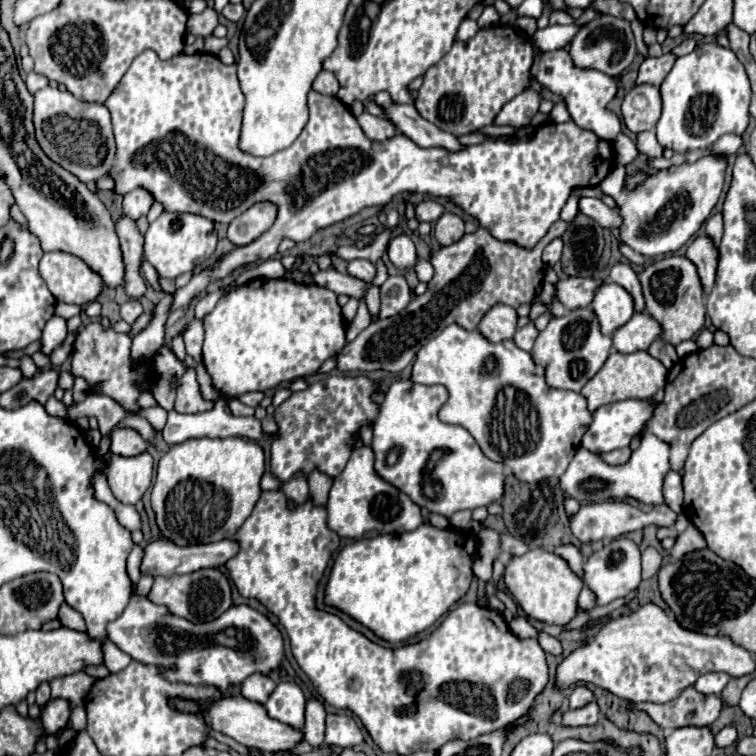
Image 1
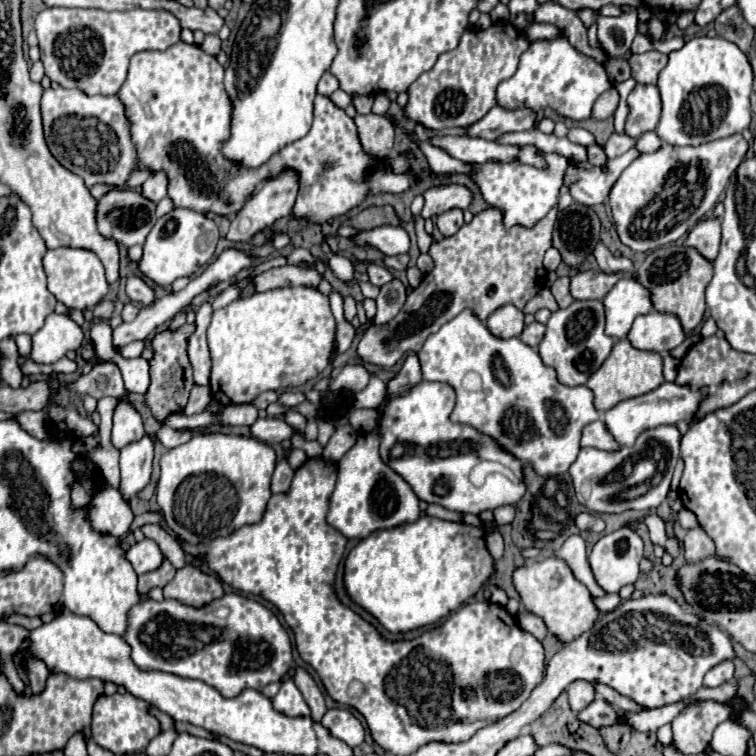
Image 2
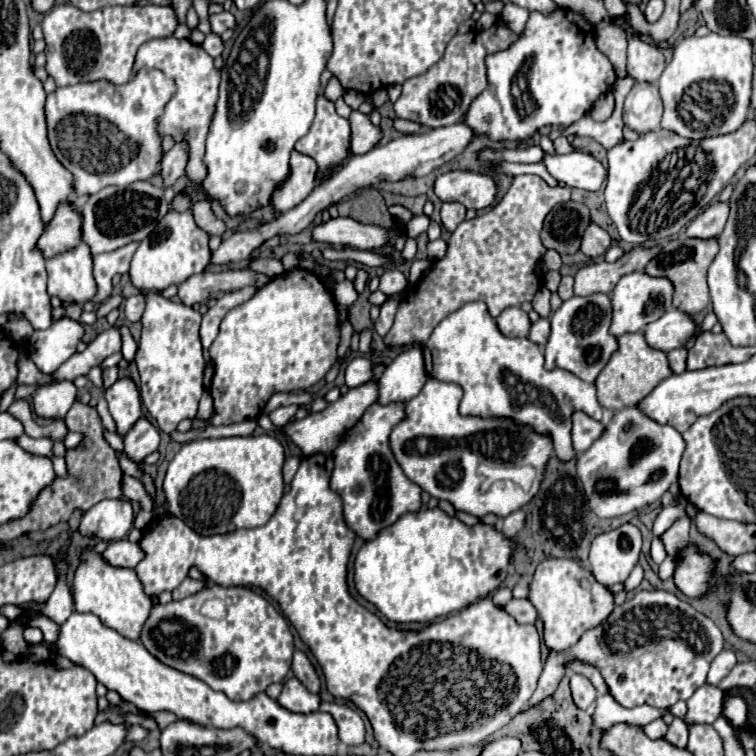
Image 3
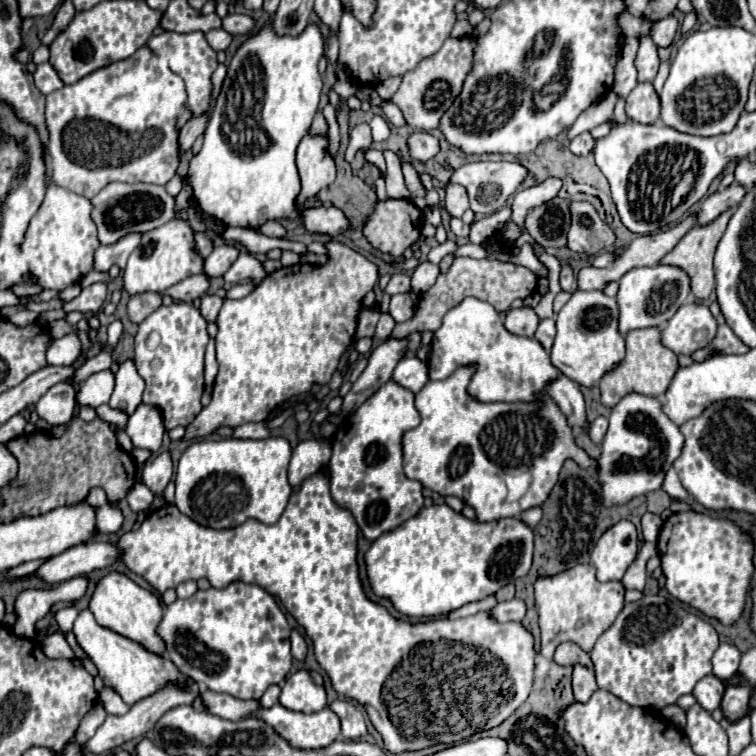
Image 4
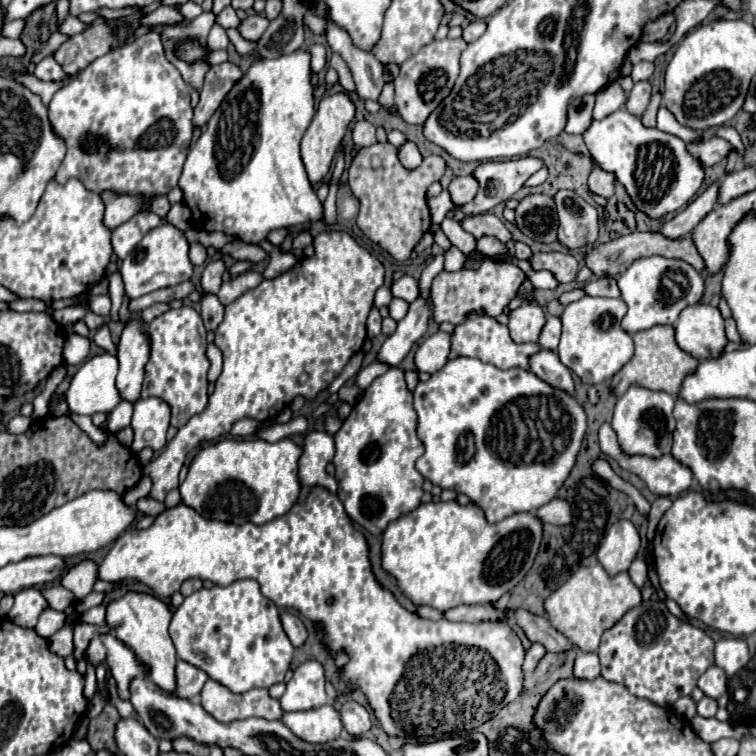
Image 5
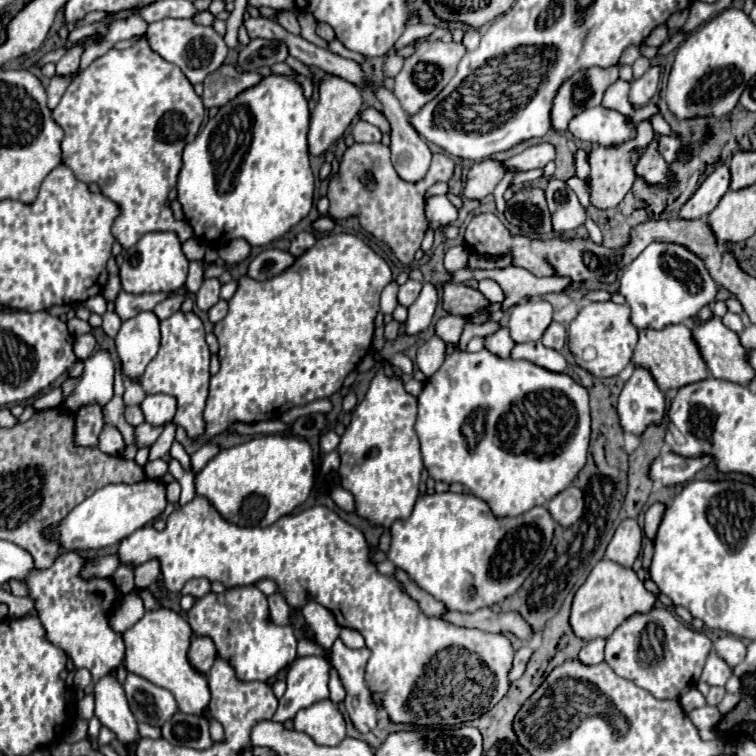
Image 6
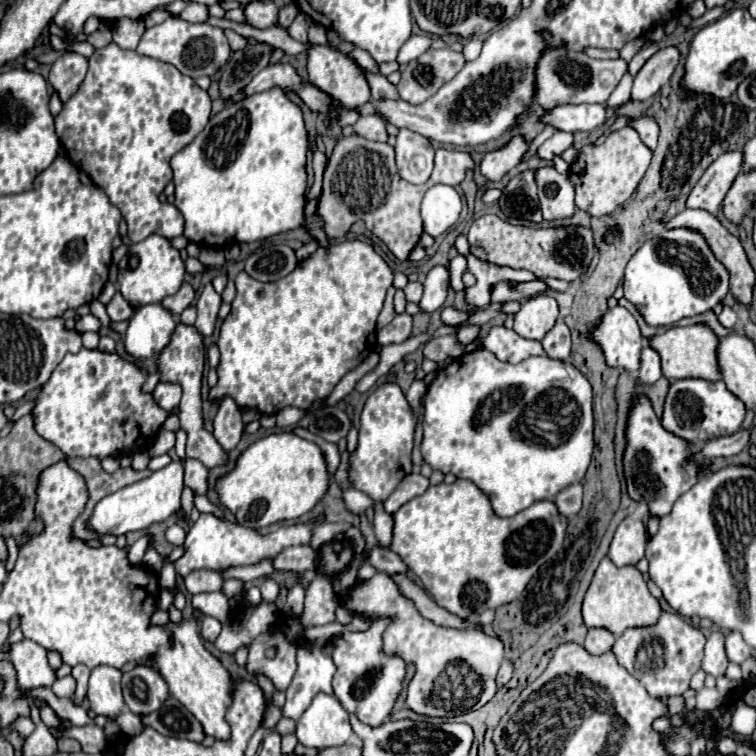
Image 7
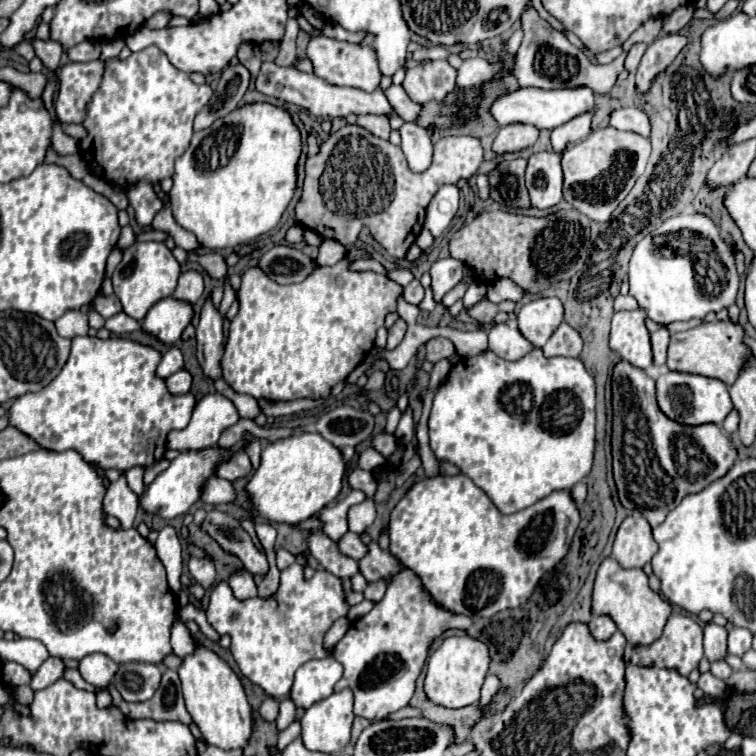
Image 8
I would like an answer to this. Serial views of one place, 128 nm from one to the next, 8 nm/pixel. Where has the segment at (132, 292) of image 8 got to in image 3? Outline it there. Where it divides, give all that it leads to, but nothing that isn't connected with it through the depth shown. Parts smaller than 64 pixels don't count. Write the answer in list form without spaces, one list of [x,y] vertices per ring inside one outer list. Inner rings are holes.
[[[168,212],[156,230],[144,238],[132,258],[130,280],[138,290],[162,292],[168,286],[178,286],[192,274],[200,274],[210,264],[208,234],[200,230],[192,218],[192,212]]]

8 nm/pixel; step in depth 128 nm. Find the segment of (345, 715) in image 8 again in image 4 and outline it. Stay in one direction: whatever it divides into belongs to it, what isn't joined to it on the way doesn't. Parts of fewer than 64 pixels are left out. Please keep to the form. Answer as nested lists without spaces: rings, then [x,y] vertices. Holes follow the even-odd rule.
[[[274,704],[272,708],[262,708],[260,718],[280,732],[294,748],[326,748],[340,736],[340,718],[328,706],[304,714]]]

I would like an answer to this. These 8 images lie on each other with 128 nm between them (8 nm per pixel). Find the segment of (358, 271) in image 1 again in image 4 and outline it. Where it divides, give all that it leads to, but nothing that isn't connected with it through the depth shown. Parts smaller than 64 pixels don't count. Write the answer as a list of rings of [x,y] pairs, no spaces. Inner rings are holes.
[[[394,274],[392,278],[390,278],[390,282],[388,282],[388,286],[386,286],[386,292],[390,294],[390,296],[394,296],[394,294],[404,294],[404,292],[410,292],[412,288],[410,288],[410,276],[406,276],[406,274]]]

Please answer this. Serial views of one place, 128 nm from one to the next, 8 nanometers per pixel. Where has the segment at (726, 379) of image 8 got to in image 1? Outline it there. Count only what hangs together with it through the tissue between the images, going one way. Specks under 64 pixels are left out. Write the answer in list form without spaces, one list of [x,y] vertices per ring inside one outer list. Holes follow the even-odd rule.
[[[614,350],[608,356],[606,364],[598,370],[598,374],[586,382],[582,394],[588,400],[588,410],[594,412],[604,404],[626,400],[626,398],[652,398],[666,384],[666,378],[668,378],[668,370],[664,368],[664,364],[660,364],[660,360],[656,360],[648,352],[622,354]]]

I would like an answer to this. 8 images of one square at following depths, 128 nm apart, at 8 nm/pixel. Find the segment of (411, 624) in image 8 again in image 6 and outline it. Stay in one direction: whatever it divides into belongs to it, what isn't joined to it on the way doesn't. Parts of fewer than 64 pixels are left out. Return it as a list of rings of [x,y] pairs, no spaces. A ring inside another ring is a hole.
[[[336,638],[336,642],[332,644],[332,648],[330,650],[324,650],[320,644],[316,644],[316,642],[310,642],[310,640],[300,640],[298,642],[298,656],[308,656],[308,654],[324,654],[328,660],[330,660],[330,664],[332,664],[332,668],[338,672],[338,676],[340,676],[340,680],[342,680],[342,686],[344,686],[344,690],[346,690],[346,700],[344,700],[344,706],[346,706],[346,712],[348,712],[348,716],[350,716],[350,720],[354,722],[354,726],[360,730],[360,732],[368,732],[368,730],[372,730],[374,726],[376,726],[376,722],[378,722],[378,704],[374,702],[374,698],[372,698],[372,690],[368,688],[368,684],[366,684],[366,680],[364,680],[364,670],[366,670],[366,662],[368,662],[368,658],[370,658],[370,650],[364,646],[364,648],[360,648],[360,650],[352,650],[352,648],[348,648],[340,638]]]

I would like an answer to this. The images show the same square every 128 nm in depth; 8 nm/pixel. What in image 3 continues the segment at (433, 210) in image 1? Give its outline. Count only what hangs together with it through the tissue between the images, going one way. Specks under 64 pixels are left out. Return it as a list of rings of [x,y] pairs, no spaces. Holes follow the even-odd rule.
[[[452,170],[438,176],[434,190],[442,202],[460,202],[466,208],[486,210],[496,202],[498,182],[494,174]],[[424,214],[418,216],[418,218],[414,218],[414,220],[408,224],[408,236],[410,236],[410,242],[408,242],[408,244],[416,242],[416,236],[422,234],[422,232],[426,232],[426,230],[428,230],[428,218],[426,218]]]

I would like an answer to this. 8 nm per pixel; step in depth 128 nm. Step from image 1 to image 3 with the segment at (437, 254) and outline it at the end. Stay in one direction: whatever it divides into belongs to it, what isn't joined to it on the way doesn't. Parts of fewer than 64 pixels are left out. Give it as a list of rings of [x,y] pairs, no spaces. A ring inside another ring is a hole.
[[[528,174],[516,176],[514,184],[510,186],[508,194],[502,198],[500,204],[496,204],[488,214],[482,214],[482,216],[476,216],[474,220],[462,222],[454,230],[454,234],[448,242],[446,256],[432,264],[428,276],[400,304],[394,326],[384,336],[384,342],[388,346],[406,346],[406,344],[414,344],[414,342],[424,344],[424,340],[428,340],[428,336],[432,334],[432,328],[436,328],[436,324],[444,316],[448,316],[448,312],[454,312],[456,308],[460,308],[460,304],[466,304],[472,300],[486,302],[488,310],[494,318],[510,306],[520,306],[522,302],[532,302],[534,294],[542,286],[542,280],[534,274],[534,266],[536,266],[536,260],[546,252],[546,248],[540,242],[540,228],[542,228],[544,216],[554,208],[554,204],[564,202],[568,198],[570,198],[568,186],[560,186],[560,184],[548,186],[540,176],[528,176]]]

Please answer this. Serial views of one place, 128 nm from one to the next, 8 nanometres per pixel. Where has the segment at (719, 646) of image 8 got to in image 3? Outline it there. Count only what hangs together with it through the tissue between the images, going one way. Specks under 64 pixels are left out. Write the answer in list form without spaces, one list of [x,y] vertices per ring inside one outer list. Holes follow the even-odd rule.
[[[702,684],[688,700],[688,714],[686,724],[690,722],[704,722],[712,724],[722,714],[722,698],[724,692],[718,686]]]

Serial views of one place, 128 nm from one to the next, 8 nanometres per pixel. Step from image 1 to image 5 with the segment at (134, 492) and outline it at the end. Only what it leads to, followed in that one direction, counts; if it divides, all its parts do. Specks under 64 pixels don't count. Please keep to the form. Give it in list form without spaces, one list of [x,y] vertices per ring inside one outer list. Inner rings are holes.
[[[140,398],[134,402],[134,442],[130,449],[138,454],[150,446],[154,452],[162,452],[166,446],[166,430],[170,426],[170,406],[160,398]]]

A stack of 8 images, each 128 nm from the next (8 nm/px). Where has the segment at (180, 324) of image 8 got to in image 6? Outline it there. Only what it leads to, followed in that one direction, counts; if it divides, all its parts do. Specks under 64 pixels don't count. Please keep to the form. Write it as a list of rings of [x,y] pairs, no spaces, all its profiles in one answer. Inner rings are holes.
[[[140,312],[132,320],[122,322],[122,328],[120,328],[118,336],[116,336],[116,354],[118,354],[120,362],[122,362],[124,374],[128,378],[142,376],[148,362],[156,356],[158,346],[160,346],[160,318],[154,312]]]

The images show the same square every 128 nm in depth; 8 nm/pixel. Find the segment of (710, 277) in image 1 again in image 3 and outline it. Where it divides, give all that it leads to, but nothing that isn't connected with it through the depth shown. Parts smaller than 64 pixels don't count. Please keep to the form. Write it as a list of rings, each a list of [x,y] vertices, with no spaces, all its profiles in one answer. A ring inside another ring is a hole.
[[[714,202],[702,214],[698,214],[686,228],[688,238],[716,238],[724,230],[728,220],[728,202]]]

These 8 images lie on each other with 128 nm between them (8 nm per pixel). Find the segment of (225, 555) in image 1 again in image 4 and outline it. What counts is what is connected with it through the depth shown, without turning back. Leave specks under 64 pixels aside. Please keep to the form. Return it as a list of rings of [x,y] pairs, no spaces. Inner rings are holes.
[[[86,542],[76,548],[70,548],[68,552],[44,560],[40,568],[30,576],[42,578],[48,584],[58,584],[74,576],[84,576],[90,574],[92,570],[104,568],[112,564],[116,558],[118,558],[116,546],[102,544],[102,542]]]

